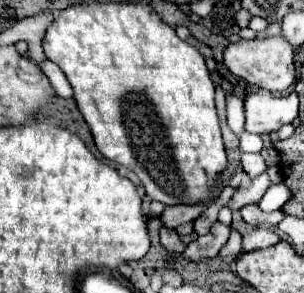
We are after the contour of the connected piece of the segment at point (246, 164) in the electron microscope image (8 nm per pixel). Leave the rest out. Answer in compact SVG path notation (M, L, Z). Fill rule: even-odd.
M243 153L241 155L241 165L249 173L249 177L257 177L267 169L267 165L265 165L265 161L259 153Z

